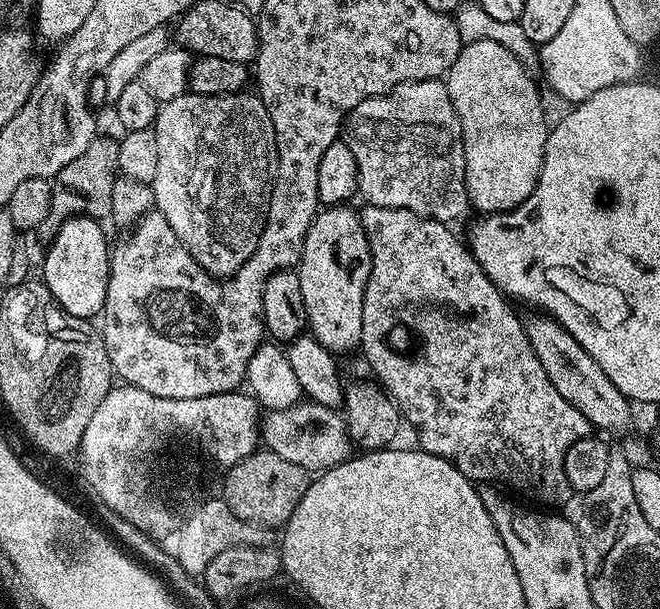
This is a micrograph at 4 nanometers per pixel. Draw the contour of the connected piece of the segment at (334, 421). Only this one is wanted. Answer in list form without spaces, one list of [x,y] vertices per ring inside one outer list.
[[[309,399],[288,408],[271,409],[263,417],[260,439],[265,449],[286,458],[286,462],[294,462],[294,466],[302,466],[309,474],[326,472],[349,459],[354,452],[343,415],[335,408],[315,404]]]

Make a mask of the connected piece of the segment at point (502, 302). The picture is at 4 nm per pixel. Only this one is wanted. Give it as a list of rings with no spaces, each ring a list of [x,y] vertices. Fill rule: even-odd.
[[[373,204],[361,207],[359,214],[362,226],[366,230],[366,238],[370,242],[370,254],[372,255],[372,273],[368,279],[368,288],[364,292],[360,348],[377,376],[375,379],[391,396],[396,407],[400,409],[400,415],[406,421],[407,427],[409,424],[410,427],[416,428],[416,436],[420,439],[419,447],[444,460],[451,460],[457,470],[467,480],[473,482],[505,480],[506,483],[513,484],[516,488],[525,488],[528,492],[541,487],[540,500],[544,503],[541,505],[552,510],[559,509],[556,508],[559,504],[566,503],[574,496],[564,469],[566,450],[570,450],[570,446],[574,446],[574,442],[590,435],[590,425],[588,419],[582,414],[578,414],[578,410],[574,410],[574,406],[570,406],[570,402],[566,402],[566,398],[562,398],[562,394],[558,394],[558,390],[554,390],[550,378],[546,378],[546,370],[542,370],[542,362],[538,362],[538,354],[534,354],[528,341],[525,321],[516,317],[515,310],[511,308],[513,305],[509,303],[500,289],[493,286],[488,275],[482,270],[482,266],[478,266],[478,262],[468,251],[465,241],[461,237],[459,240],[451,232],[453,229],[449,225],[437,220],[428,220],[410,210],[379,208]]]

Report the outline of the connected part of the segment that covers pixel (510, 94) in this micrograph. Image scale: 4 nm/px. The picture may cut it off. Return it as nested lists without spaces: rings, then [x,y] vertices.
[[[475,40],[469,44],[464,44],[460,49],[458,58],[454,58],[454,66],[450,66],[447,70],[446,83],[448,85],[448,93],[450,94],[450,102],[454,102],[454,110],[458,110],[458,118],[462,122],[464,153],[466,154],[466,190],[468,191],[468,203],[475,211],[477,208],[480,214],[514,211],[518,205],[526,202],[526,198],[530,198],[530,194],[534,194],[534,186],[540,177],[550,124],[549,121],[544,121],[544,104],[540,101],[540,92],[536,89],[536,84],[532,81],[532,76],[528,72],[531,71],[514,53],[506,50],[506,46],[502,46],[498,42],[490,42],[489,40]]]

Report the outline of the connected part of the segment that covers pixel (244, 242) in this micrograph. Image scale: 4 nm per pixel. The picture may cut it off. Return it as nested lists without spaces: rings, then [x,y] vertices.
[[[251,91],[229,92],[227,96],[197,96],[195,94],[183,94],[174,98],[172,101],[166,101],[159,105],[156,113],[156,137],[158,138],[158,171],[152,179],[152,189],[154,190],[154,208],[155,211],[161,212],[170,222],[170,230],[178,234],[182,246],[202,266],[211,276],[217,278],[227,278],[233,276],[236,271],[243,266],[254,254],[258,246],[258,238],[264,229],[264,219],[268,216],[268,203],[272,197],[272,184],[276,181],[276,135],[274,126],[270,122],[270,114],[266,106],[260,101],[259,95]]]

